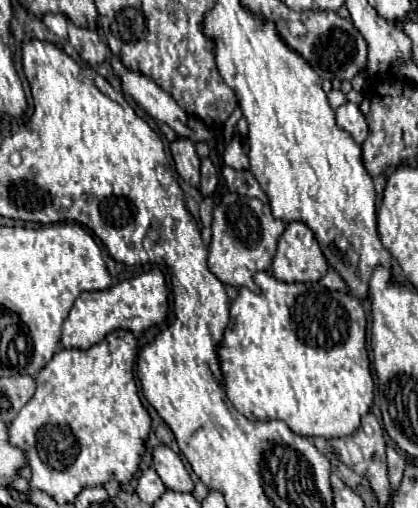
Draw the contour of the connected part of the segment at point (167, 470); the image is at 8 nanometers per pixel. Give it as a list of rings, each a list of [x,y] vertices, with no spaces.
[[[158,446],[152,452],[152,468],[162,478],[164,486],[174,492],[192,492],[194,484],[176,452],[168,446]]]

